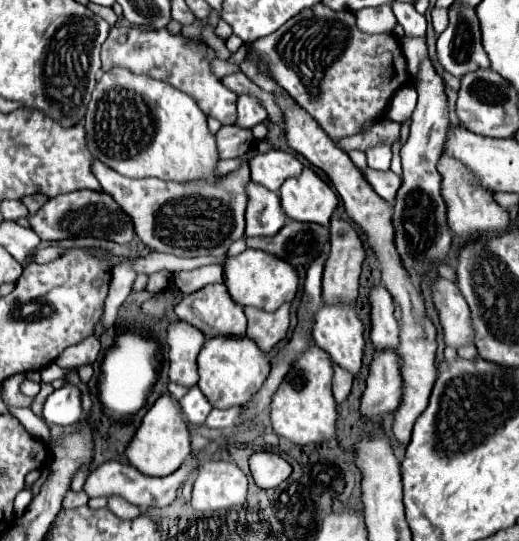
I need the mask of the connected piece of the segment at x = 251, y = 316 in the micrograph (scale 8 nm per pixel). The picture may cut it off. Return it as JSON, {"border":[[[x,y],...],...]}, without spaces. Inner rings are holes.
{"border":[[[284,303],[278,311],[268,313],[256,307],[244,307],[244,315],[248,319],[248,337],[264,351],[272,351],[278,345],[290,327],[290,305]]]}

